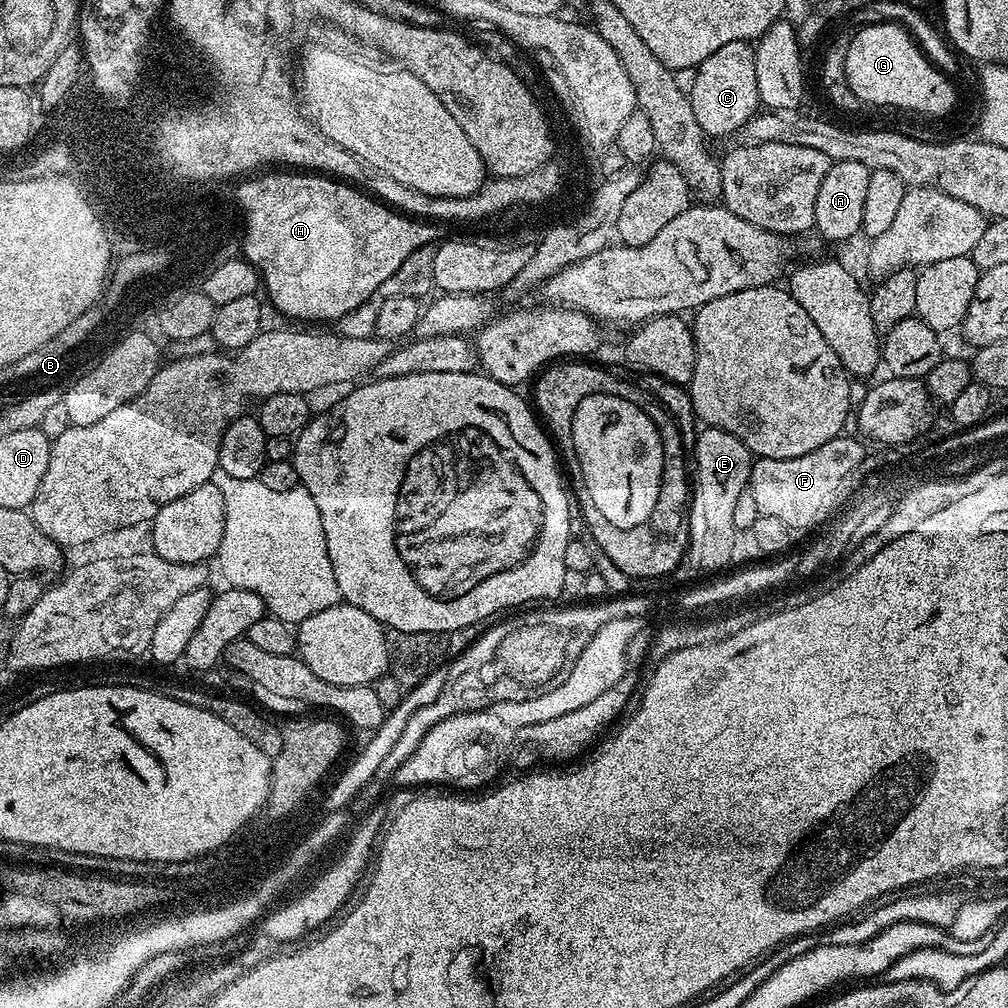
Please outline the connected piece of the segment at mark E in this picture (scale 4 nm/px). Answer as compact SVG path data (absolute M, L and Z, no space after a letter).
M701 427L696 433L696 464L694 468L694 483L690 488L690 503L688 505L688 522L686 525L686 560L696 560L700 564L696 570L700 574L716 572L724 568L732 560L732 551L736 548L736 537L738 531L734 526L733 509L734 502L743 492L749 491L748 479L752 473L754 457L740 439L721 428Z

